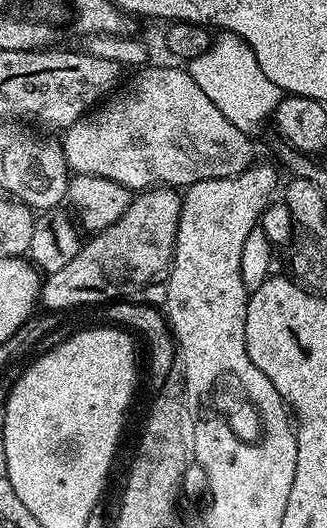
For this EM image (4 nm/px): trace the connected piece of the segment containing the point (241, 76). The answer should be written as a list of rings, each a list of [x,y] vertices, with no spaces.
[[[219,32],[202,55],[188,61],[188,71],[192,75],[192,79],[196,79],[200,91],[204,91],[204,95],[208,95],[208,99],[212,99],[212,103],[220,110],[220,115],[224,115],[224,119],[228,119],[228,123],[232,123],[232,127],[236,127],[248,135],[254,135],[265,119],[267,122],[267,119],[273,114],[274,108],[282,102],[284,96],[282,89],[276,87],[276,83],[272,83],[272,79],[268,79],[268,75],[264,75],[264,71],[260,71],[260,63],[256,63],[256,55],[252,55],[252,47],[248,47],[248,43],[244,43],[244,39],[240,39],[238,33]]]

